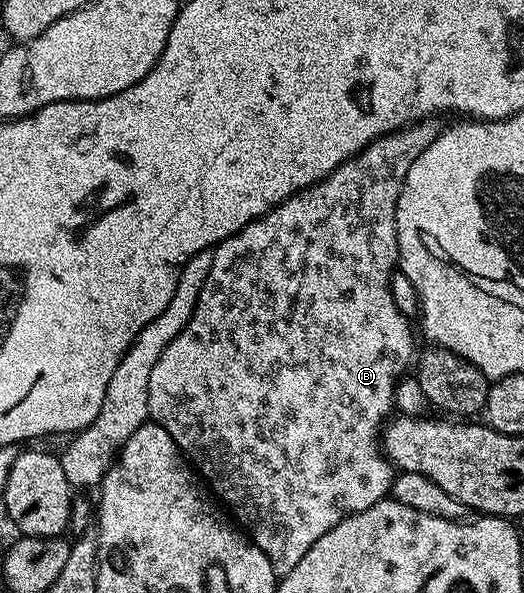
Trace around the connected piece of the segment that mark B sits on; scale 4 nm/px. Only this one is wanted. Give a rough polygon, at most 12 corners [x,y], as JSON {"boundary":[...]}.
{"boundary":[[370,142],[214,247],[149,376],[277,576],[391,493],[411,358]]}

